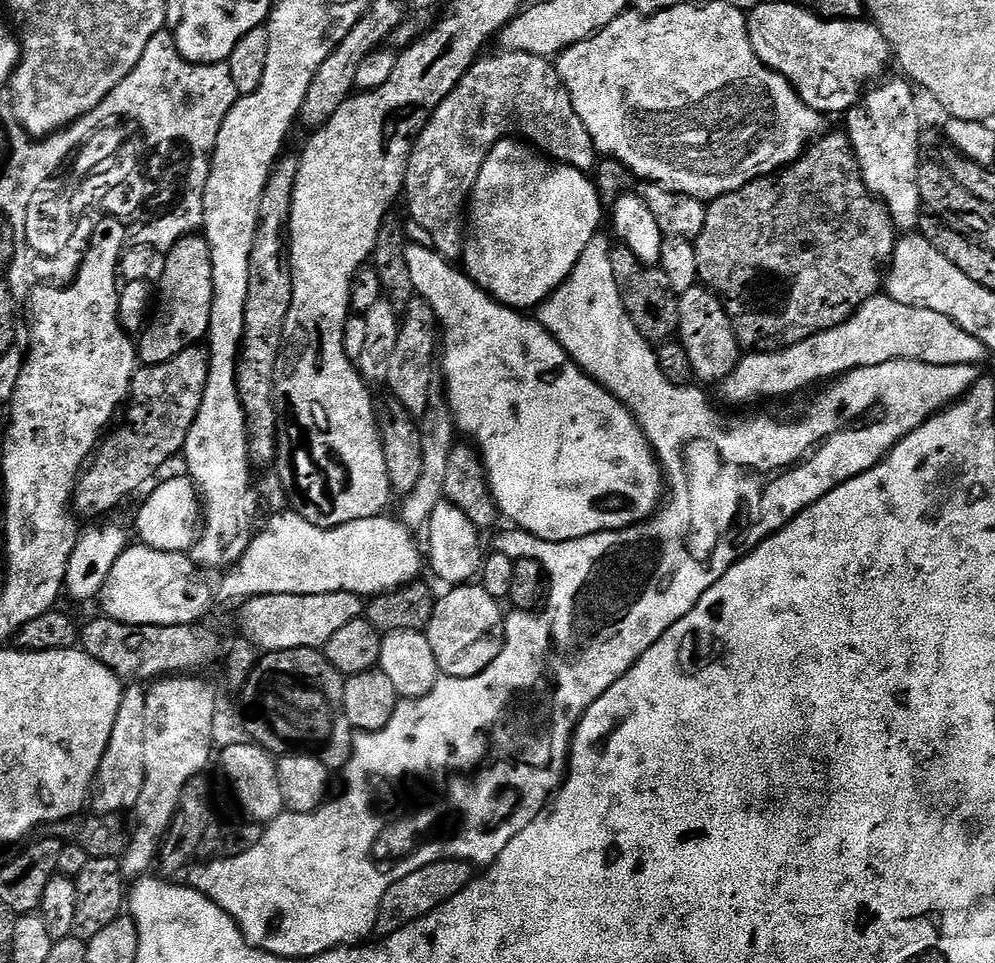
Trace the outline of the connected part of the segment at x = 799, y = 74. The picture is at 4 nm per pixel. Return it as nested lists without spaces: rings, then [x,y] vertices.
[[[772,2],[751,9],[747,18],[754,54],[770,70],[787,78],[802,102],[821,114],[844,114],[855,108],[862,99],[861,89],[879,81],[894,60],[888,39],[867,19],[823,20],[800,4]]]

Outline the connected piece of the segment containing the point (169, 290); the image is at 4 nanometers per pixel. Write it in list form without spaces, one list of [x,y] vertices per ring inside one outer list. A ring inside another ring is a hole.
[[[186,235],[178,241],[163,257],[159,279],[160,292],[158,288],[154,311],[138,336],[138,360],[144,366],[170,362],[182,350],[199,345],[208,335],[214,302],[214,266],[210,246],[203,235]]]

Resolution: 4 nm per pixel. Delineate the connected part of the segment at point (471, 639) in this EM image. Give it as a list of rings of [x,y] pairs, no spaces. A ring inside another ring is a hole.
[[[469,582],[448,590],[445,596],[441,595],[436,601],[436,609],[430,618],[426,635],[430,642],[430,650],[434,650],[434,658],[438,662],[441,673],[444,676],[453,676],[454,678],[470,678],[474,674],[482,674],[494,658],[504,648],[504,621],[506,612],[501,601],[495,600],[486,590]]]

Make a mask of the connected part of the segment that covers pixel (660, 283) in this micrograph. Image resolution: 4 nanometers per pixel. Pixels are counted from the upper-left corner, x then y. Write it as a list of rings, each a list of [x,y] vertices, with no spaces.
[[[625,246],[613,247],[612,265],[614,282],[618,282],[624,309],[630,314],[636,329],[649,342],[671,341],[680,330],[680,301],[670,286],[670,279],[659,267],[644,265]]]

